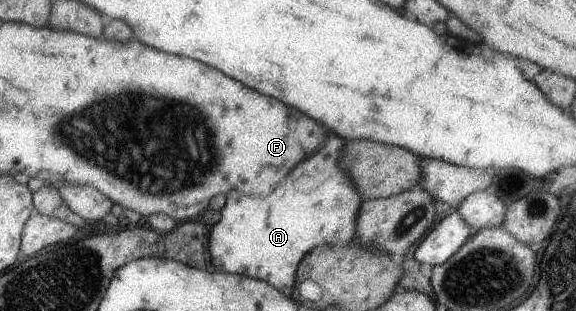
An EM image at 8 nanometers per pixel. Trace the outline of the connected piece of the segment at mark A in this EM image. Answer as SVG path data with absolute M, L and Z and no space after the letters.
M327 131L326 138L318 150L295 165L289 173L285 174L285 179L279 183L277 189L272 189L271 193L262 198L253 199L245 195L241 197L239 191L229 191L227 201L219 211L219 220L207 228L209 229L207 247L212 263L211 268L217 267L218 272L225 271L239 273L245 277L255 277L270 283L283 295L292 295L296 267L310 249L321 243L344 246L353 242L356 209L363 199L350 183L343 168L338 165L338 155L344 141L335 132Z

